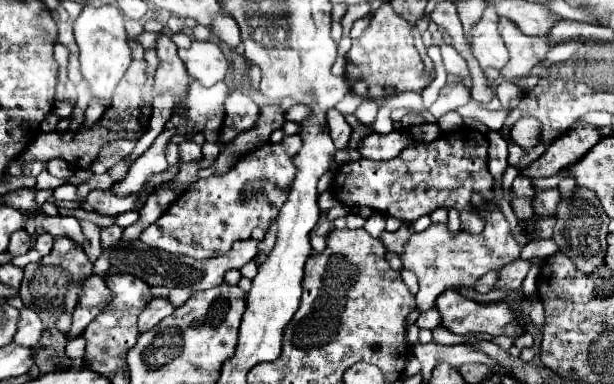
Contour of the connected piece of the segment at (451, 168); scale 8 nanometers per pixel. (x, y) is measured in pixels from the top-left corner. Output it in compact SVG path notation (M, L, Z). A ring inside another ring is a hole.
M443 136L429 144L415 142L397 158L387 162L357 160L341 164L333 176L331 190L341 204L369 206L403 222L415 222L419 216L431 214L437 208L455 208L461 216L461 228L479 234L485 228L485 220L479 218L473 208L471 196L479 192L487 202L493 200L493 176L487 168L487 148L489 142L485 136L479 136L479 140L469 136Z

